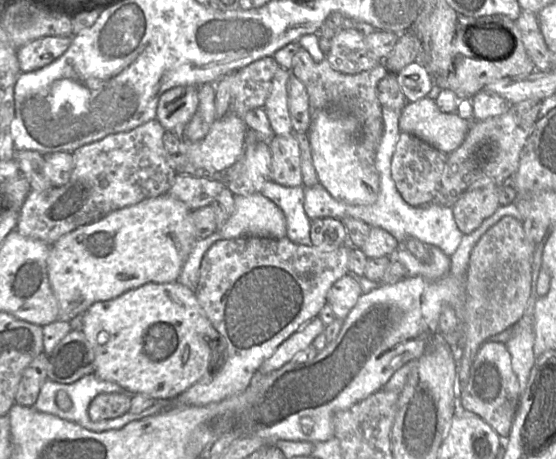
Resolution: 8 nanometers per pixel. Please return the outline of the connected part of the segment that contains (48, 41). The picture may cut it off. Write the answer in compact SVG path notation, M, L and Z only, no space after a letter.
M47 36L33 40L17 49L21 72L41 69L61 57L69 48L72 37Z

